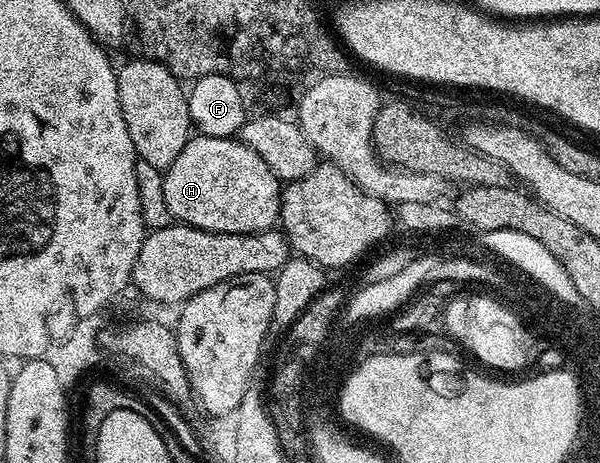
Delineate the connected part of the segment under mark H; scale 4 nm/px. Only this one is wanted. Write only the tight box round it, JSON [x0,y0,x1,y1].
[162,136,282,233]

